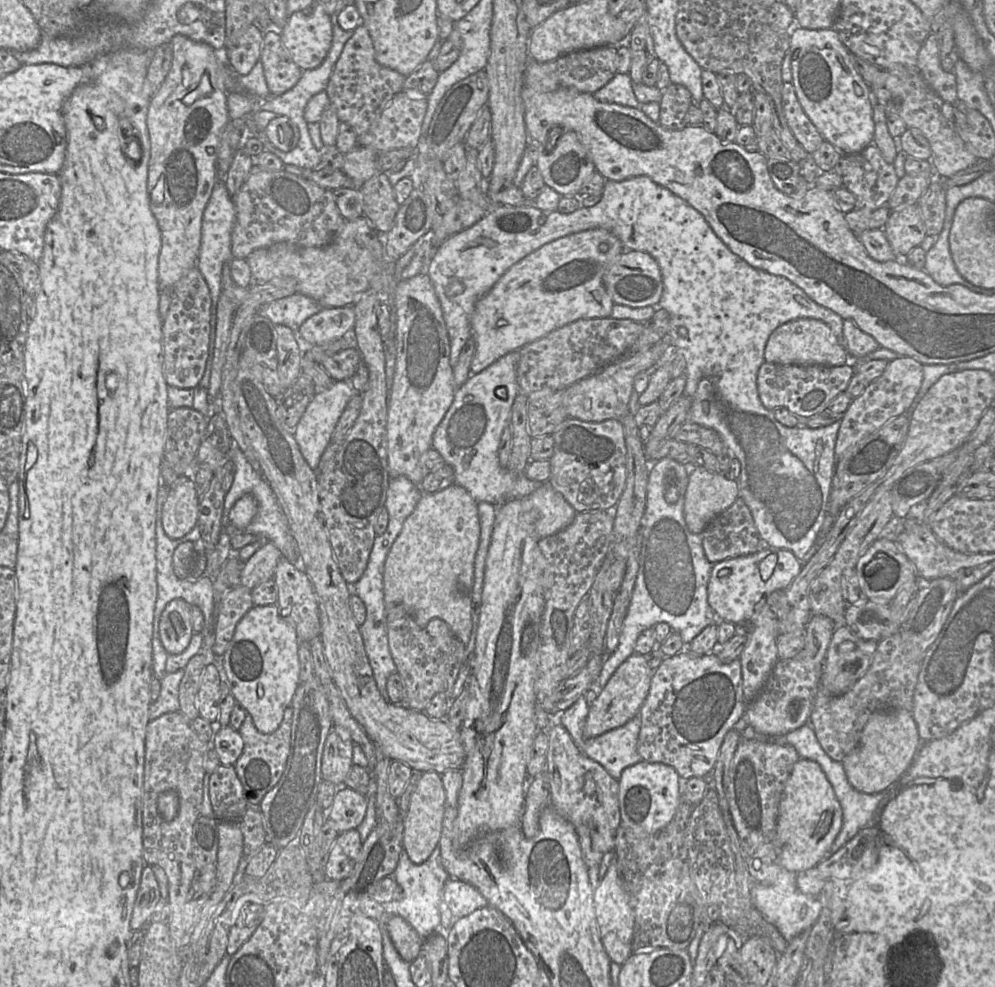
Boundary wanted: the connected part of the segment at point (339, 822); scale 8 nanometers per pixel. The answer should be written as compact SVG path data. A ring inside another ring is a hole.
M340 786L331 807L325 810L325 821L338 833L356 829L366 814L368 798L349 787Z

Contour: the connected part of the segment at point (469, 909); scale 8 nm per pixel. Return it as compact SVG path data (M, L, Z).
M450 877L444 885L443 900L454 918L465 917L489 904L476 887Z

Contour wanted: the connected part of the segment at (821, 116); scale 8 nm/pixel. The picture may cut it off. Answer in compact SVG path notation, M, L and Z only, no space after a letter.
M795 26L791 31L789 50L792 53L792 84L797 99L824 141L831 143L843 155L860 152L871 144L874 137L872 112L875 104L872 92L854 66L854 54L844 46L837 32L833 28L809 30Z

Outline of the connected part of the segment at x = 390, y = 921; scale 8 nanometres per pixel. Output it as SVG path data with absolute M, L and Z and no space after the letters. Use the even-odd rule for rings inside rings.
M398 915L386 916L385 928L399 956L407 963L414 961L421 953L424 939Z

